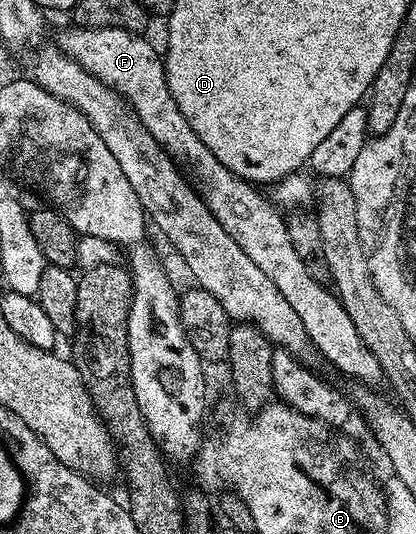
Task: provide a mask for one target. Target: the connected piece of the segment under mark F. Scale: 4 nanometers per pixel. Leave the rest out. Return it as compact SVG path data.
M75 24L69 25L69 27L69 30L62 31L60 38L58 37L61 51L74 59L82 68L86 68L86 72L90 72L98 80L102 80L102 84L114 88L114 92L118 92L132 105L133 112L138 116L138 120L142 120L146 132L150 132L150 136L154 136L154 140L158 140L162 149L172 157L172 161L180 167L192 185L196 187L196 193L204 201L206 208L210 208L210 212L214 212L214 220L218 220L218 224L222 224L222 228L226 228L226 232L230 232L230 236L234 236L238 248L242 248L242 252L246 252L246 256L250 256L250 260L254 260L254 264L258 264L258 268L262 268L262 272L266 272L266 276L270 276L270 280L274 280L274 288L278 288L278 292L282 292L282 296L286 296L286 304L290 304L290 308L294 308L298 320L302 320L302 328L306 332L311 349L313 351L316 349L330 365L341 370L348 377L357 378L355 380L357 383L369 388L383 387L385 381L382 364L378 364L374 352L370 352L370 348L366 348L362 336L358 336L358 328L354 328L354 320L350 320L340 299L327 285L324 287L314 275L308 274L309 263L302 261L298 252L294 252L294 244L290 244L290 232L285 215L277 209L269 197L267 199L264 195L259 194L256 191L259 189L253 183L247 182L244 178L236 178L234 172L230 172L218 160L218 156L214 156L214 152L210 152L210 148L206 148L206 144L202 144L202 140L198 140L198 132L194 132L194 128L190 128L186 116L182 116L178 104L174 104L174 96L170 96L166 84L166 72L161 51L155 50L147 42L147 37L131 34L122 28L82 28Z

